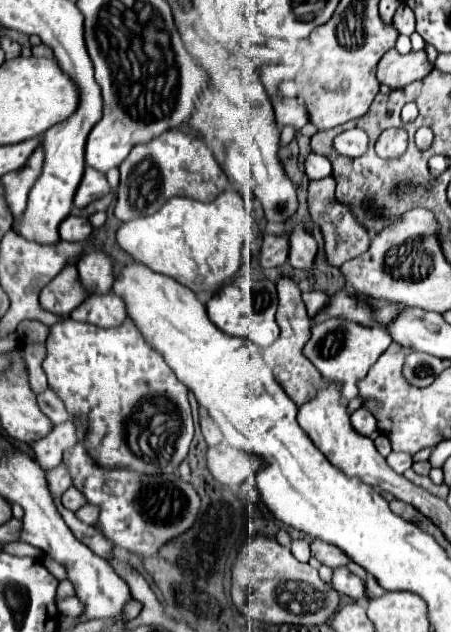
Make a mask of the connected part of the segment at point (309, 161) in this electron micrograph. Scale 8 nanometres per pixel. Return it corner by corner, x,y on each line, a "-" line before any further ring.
309,153
305,159
305,173
309,179
323,179
331,175
331,163
327,161
325,155

